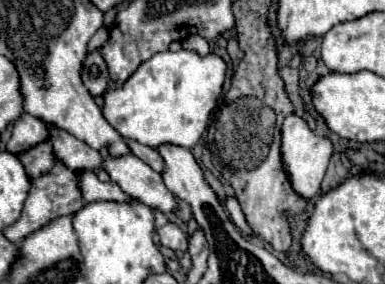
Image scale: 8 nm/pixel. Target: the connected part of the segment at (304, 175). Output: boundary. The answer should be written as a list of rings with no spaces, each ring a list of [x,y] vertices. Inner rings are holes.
[[[289,115],[283,121],[281,157],[285,161],[285,169],[289,173],[291,185],[293,185],[293,189],[301,197],[311,199],[311,197],[315,197],[319,193],[321,183],[323,183],[323,177],[325,177],[325,171],[327,171],[327,165],[329,165],[329,159],[331,159],[331,153],[333,153],[331,141],[327,137],[319,137],[313,131],[309,131],[305,119],[301,119],[297,115]]]

